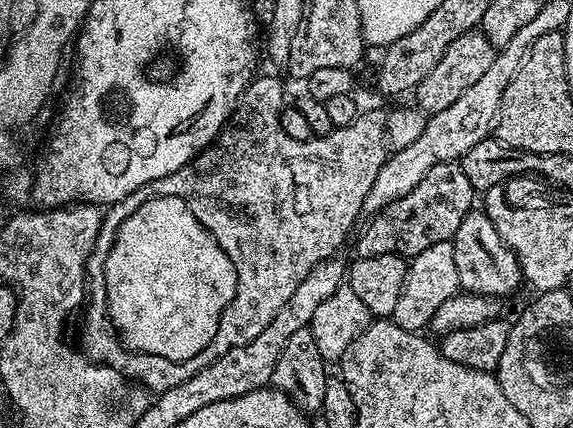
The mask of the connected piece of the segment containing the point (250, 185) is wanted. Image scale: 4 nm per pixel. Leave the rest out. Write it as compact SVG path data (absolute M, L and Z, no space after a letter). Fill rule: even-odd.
M260 73L258 76L252 77L250 84L239 98L239 105L235 107L235 111L231 113L229 125L216 136L215 141L207 146L191 160L189 164L185 164L181 168L177 168L177 172L173 172L164 178L153 180L149 184L145 184L141 188L137 188L137 192L133 192L128 198L130 205L138 205L138 201L143 202L143 198L147 198L147 194L179 194L179 198L187 198L187 202L191 202L191 210L195 210L195 214L199 214L199 220L208 224L216 224L215 222L227 222L227 230L219 232L219 242L223 242L223 246L227 246L227 254L231 254L231 258L235 258L235 266L239 266L239 298L235 298L235 306L231 306L231 310L227 310L227 318L223 318L222 329L219 335L208 346L199 357L195 358L195 362L183 362L183 366L175 366L175 362L163 362L163 358L151 358L151 354L143 354L143 358L131 358L131 354L127 354L127 350L121 349L121 340L119 339L119 329L112 326L108 313L110 312L110 296L111 296L111 278L109 277L109 259L111 251L116 249L111 243L111 230L115 230L115 226L120 226L123 217L127 216L128 205L124 202L114 203L103 214L103 223L99 229L99 235L95 241L95 247L91 250L91 255L87 258L87 288L85 291L85 309L83 314L83 331L79 334L78 345L84 354L93 362L98 362L105 366L111 366L115 370L120 370L128 380L137 380L139 385L151 392L162 392L173 388L177 384L181 384L185 380L189 380L197 372L201 372L201 368L208 366L210 362L215 361L220 354L229 352L233 348L237 348L241 344L249 344L249 340L253 340L253 336L257 336L265 327L269 325L269 320L273 320L273 316L277 316L277 312L281 312L281 308L285 308L285 304L289 300L289 296L293 296L293 291L297 288L297 284L301 284L301 280L305 280L305 276L309 276L309 272L313 272L313 268L319 262L325 261L326 258L336 257L340 253L339 249L343 246L343 241L352 234L356 229L355 221L361 218L363 214L363 205L365 204L365 196L369 196L369 188L373 188L373 180L377 180L377 172L381 172L381 168L385 164L385 160L389 157L389 147L387 144L387 114L384 111L371 110L360 113L358 118L353 120L353 124L348 126L337 126L332 129L331 133L322 136L312 136L308 142L301 140L293 140L293 136L285 136L285 131L281 129L281 112L285 105L283 99L283 82L279 78L274 78L271 74Z

